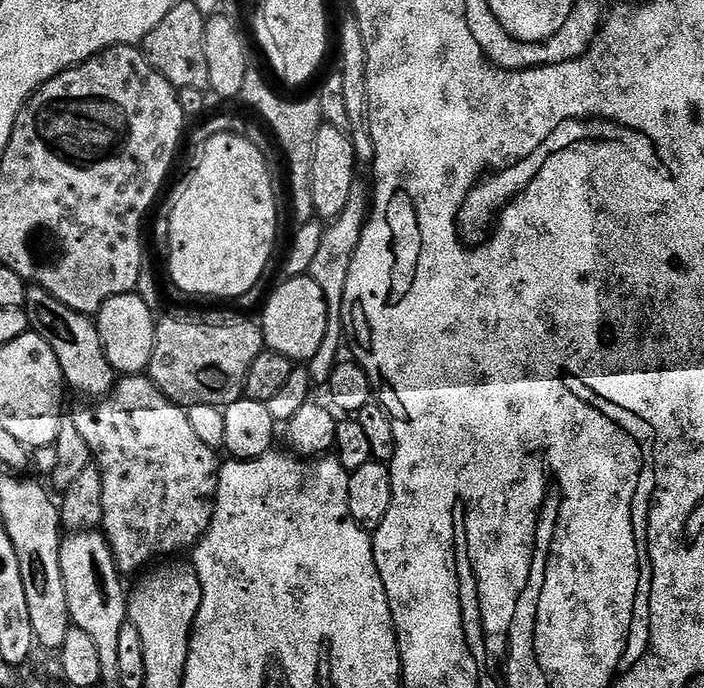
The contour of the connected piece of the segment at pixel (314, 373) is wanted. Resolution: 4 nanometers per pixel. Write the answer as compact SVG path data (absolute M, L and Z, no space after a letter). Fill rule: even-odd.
M354 190L350 194L350 202L346 210L337 220L331 221L324 229L324 237L319 247L318 254L314 257L310 274L314 282L318 282L322 294L326 298L328 307L328 325L326 326L326 338L322 338L322 346L318 346L318 354L307 361L308 373L312 376L312 383L316 386L327 385L334 366L338 363L341 355L342 337L344 336L344 295L346 294L346 274L350 274L350 262L354 262L354 250L358 250L358 242L362 238L364 221L370 211L370 200L367 195L363 196L360 190Z

